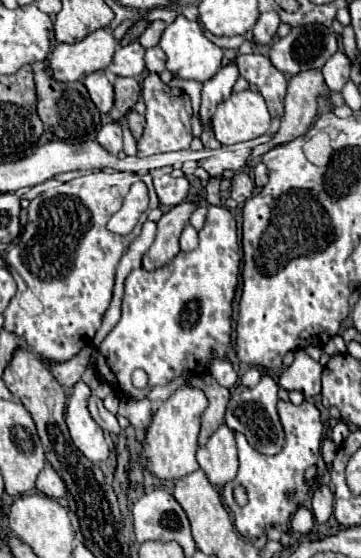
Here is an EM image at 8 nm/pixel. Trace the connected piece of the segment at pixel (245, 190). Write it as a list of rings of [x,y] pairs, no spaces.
[[[236,172],[234,178],[232,178],[230,196],[232,196],[238,204],[244,204],[244,202],[252,196],[252,190],[254,190],[254,184],[252,184],[250,176],[248,176],[246,172]]]

